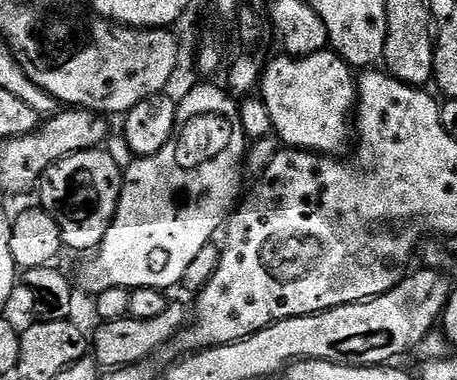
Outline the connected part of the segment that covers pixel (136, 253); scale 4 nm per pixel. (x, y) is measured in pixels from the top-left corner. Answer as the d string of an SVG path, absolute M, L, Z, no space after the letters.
M221 85L220 87L198 86L195 90L188 91L183 98L180 98L178 111L176 112L174 135L170 137L168 144L164 144L164 148L160 148L160 152L156 152L147 158L135 157L130 165L125 167L122 175L120 200L118 201L118 207L114 213L112 224L108 228L108 232L104 236L104 240L99 244L97 250L93 251L92 256L87 257L90 259L78 270L78 282L76 278L76 286L79 291L87 290L90 296L96 296L108 288L124 286L130 290L135 290L136 288L156 288L157 290L166 292L169 291L169 286L177 287L179 283L181 283L188 264L192 264L192 259L200 253L200 248L211 245L211 243L215 241L214 233L216 233L217 230L219 233L219 231L223 229L224 223L229 219L244 190L242 178L244 179L244 159L248 149L248 139L240 124L238 107L239 103L235 101Z

